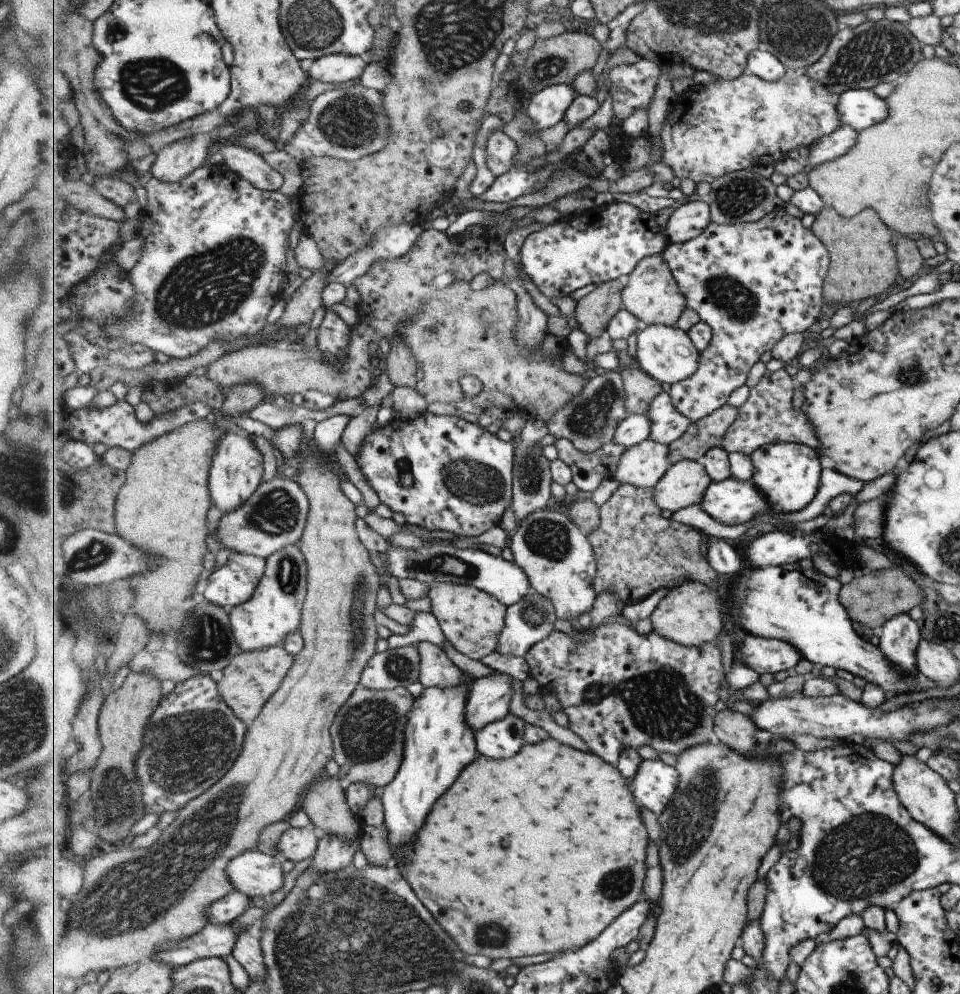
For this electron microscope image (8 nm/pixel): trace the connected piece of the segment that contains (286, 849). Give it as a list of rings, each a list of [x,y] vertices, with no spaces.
[[[310,826],[291,827],[282,834],[274,850],[281,860],[289,860],[296,864],[316,854],[320,838],[321,833]]]

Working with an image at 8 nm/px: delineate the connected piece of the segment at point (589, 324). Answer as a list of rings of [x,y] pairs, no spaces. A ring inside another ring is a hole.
[[[622,278],[600,283],[577,302],[576,320],[587,337],[607,335],[611,319],[624,308],[622,292],[625,285],[626,280]]]

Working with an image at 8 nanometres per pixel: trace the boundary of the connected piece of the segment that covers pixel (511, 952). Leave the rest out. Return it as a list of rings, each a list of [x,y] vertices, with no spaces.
[[[547,738],[539,744],[525,744],[517,753],[517,756],[512,756],[507,760],[493,760],[485,755],[480,755],[469,765],[458,778],[459,782],[455,782],[455,786],[451,786],[451,790],[447,790],[447,794],[443,796],[443,804],[441,800],[437,802],[435,810],[431,812],[431,818],[427,820],[425,830],[419,832],[417,842],[407,850],[411,862],[407,862],[407,880],[411,882],[411,886],[415,886],[415,892],[419,894],[421,902],[431,910],[431,914],[435,914],[435,918],[439,918],[439,924],[455,938],[455,942],[459,942],[459,946],[463,948],[463,952],[467,954],[481,954],[493,960],[501,960],[501,958],[521,958],[524,956],[535,956],[535,954],[557,954],[567,951],[582,949],[583,946],[593,942],[598,936],[601,936],[610,924],[613,924],[627,909],[630,909],[636,902],[643,899],[643,886],[647,878],[647,846],[650,845],[650,831],[647,830],[646,822],[643,822],[642,806],[637,802],[635,795],[632,793],[632,784],[625,778],[617,766],[604,761],[603,758],[596,754],[587,754],[576,750],[573,746],[561,744],[555,738]]]

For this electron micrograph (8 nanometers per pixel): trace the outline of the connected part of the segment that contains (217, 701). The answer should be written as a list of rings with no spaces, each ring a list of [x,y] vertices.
[[[193,674],[193,678],[177,683],[172,692],[162,698],[161,704],[151,717],[143,736],[143,750],[135,766],[137,776],[143,784],[143,802],[147,814],[156,814],[158,817],[164,812],[177,814],[217,784],[242,752],[248,726],[227,706],[226,699],[219,692],[218,683],[211,675]]]

